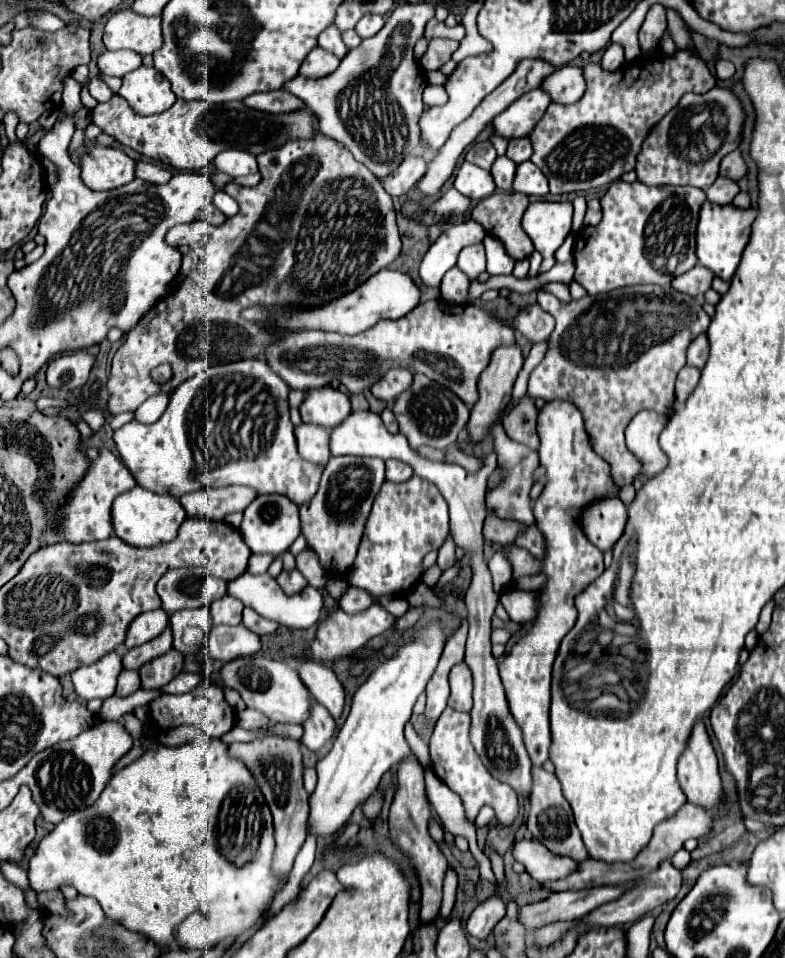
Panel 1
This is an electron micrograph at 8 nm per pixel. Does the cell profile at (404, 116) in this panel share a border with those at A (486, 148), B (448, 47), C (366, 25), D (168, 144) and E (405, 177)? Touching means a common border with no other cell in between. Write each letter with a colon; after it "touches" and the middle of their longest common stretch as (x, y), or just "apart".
A: apart
B: touches (420, 66)
C: touches (376, 32)
D: touches (312, 115)
E: touches (397, 167)

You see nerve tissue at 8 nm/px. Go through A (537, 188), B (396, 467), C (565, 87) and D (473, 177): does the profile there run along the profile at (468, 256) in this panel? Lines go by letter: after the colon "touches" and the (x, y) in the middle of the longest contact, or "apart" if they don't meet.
A: apart
B: apart
C: apart
D: apart

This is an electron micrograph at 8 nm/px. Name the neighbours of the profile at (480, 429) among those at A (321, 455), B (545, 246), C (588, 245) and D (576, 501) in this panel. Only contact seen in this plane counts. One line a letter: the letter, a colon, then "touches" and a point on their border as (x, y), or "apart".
A: apart
B: apart
C: apart
D: apart

